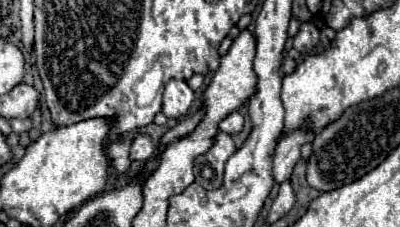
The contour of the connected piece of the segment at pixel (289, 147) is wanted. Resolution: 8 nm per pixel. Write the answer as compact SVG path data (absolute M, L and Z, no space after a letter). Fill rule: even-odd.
M290 132L286 134L274 152L274 166L272 166L272 174L274 174L274 182L282 184L284 180L290 178L296 162L300 160L300 146L304 142L310 142L314 138L314 132Z

